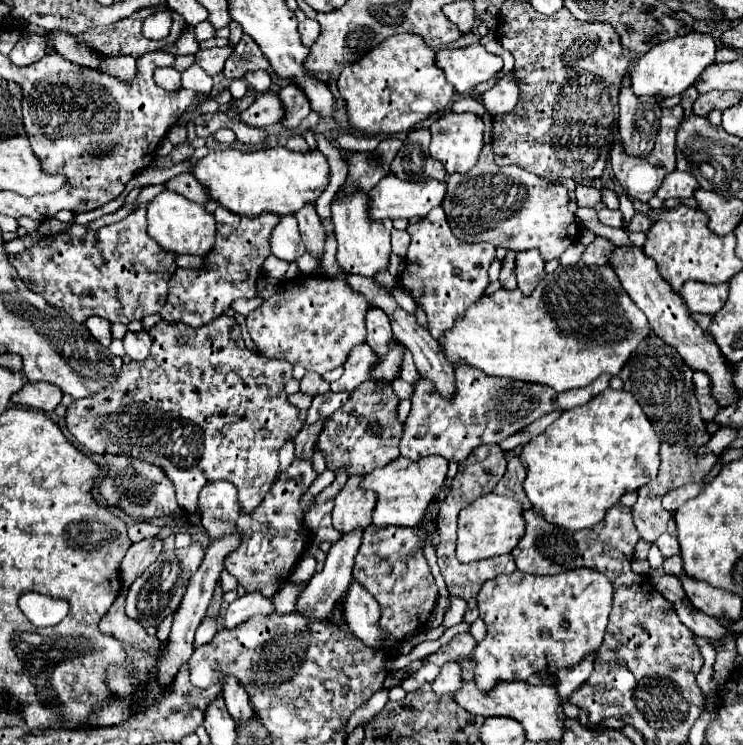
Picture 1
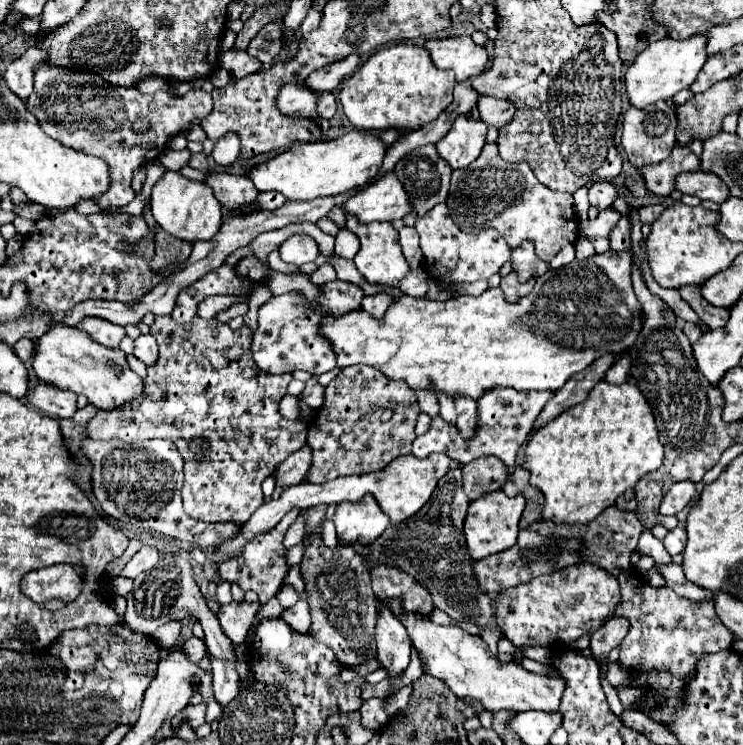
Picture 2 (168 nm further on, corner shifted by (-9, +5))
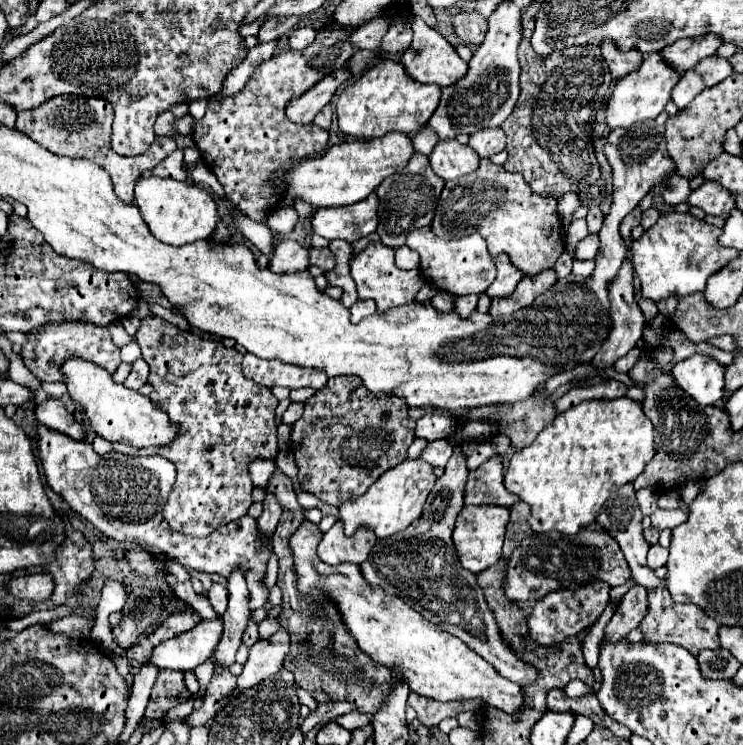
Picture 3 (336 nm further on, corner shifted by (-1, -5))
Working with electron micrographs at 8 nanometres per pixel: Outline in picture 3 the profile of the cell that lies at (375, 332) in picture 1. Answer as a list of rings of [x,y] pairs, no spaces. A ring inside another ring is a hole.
[[[356,301],[350,307],[350,321],[358,323],[358,321],[362,321],[364,317],[368,317],[372,313],[376,313],[376,303],[374,301]]]

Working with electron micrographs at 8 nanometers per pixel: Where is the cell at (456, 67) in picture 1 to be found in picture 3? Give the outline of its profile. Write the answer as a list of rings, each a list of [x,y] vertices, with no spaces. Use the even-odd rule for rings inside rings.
[[[416,15],[410,17],[410,23],[412,23],[414,39],[412,39],[412,45],[404,51],[404,55],[400,59],[400,63],[404,65],[408,77],[412,77],[418,83],[434,83],[434,85],[440,85],[440,87],[448,87],[448,85],[454,85],[460,77],[466,75],[468,63],[458,57],[456,49],[438,31],[428,27]]]

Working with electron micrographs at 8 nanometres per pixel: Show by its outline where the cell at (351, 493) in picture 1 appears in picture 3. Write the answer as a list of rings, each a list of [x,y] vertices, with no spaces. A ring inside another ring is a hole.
[[[334,523],[334,527],[324,533],[318,545],[318,557],[328,565],[340,563],[356,563],[360,565],[372,551],[376,543],[376,535],[370,529],[358,529],[354,537],[344,535],[342,523]]]

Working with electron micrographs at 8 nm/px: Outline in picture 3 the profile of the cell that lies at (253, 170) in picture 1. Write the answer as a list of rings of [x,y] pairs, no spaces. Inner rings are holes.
[[[390,131],[390,135],[384,135],[382,139],[334,145],[320,159],[304,159],[284,175],[288,189],[282,195],[282,205],[292,205],[294,197],[300,197],[312,207],[342,207],[358,203],[376,191],[386,177],[402,171],[414,153],[416,149],[410,135],[398,135],[398,131]]]

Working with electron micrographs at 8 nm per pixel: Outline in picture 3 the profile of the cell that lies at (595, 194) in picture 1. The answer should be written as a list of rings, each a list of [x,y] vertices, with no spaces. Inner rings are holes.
[[[590,207],[590,211],[588,211],[588,217],[586,217],[586,221],[588,221],[588,233],[598,233],[600,231],[600,227],[602,227],[602,221],[604,221],[604,215],[602,215],[602,211],[598,209],[598,207]]]

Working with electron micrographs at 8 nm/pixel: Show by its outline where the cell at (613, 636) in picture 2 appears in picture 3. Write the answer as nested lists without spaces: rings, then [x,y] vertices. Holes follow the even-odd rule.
[[[632,585],[632,589],[622,597],[612,621],[606,625],[604,637],[610,641],[624,639],[632,629],[640,625],[648,611],[648,589],[642,585]]]

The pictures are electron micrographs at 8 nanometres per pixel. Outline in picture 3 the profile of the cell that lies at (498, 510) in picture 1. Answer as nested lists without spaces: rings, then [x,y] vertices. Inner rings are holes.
[[[466,505],[460,511],[454,531],[452,531],[452,541],[464,569],[472,573],[480,573],[500,559],[504,527],[508,523],[508,517],[510,517],[510,509],[498,507],[498,505]]]

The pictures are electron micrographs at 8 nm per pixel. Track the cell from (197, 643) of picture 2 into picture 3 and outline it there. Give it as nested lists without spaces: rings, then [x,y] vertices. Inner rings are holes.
[[[160,671],[150,703],[146,707],[146,719],[160,719],[164,717],[172,707],[186,703],[192,697],[192,693],[186,693],[186,683],[184,683],[184,673],[182,671]]]

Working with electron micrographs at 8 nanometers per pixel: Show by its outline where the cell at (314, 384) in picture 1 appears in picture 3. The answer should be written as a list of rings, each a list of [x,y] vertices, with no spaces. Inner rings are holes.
[[[290,403],[288,411],[282,415],[282,423],[292,425],[294,421],[298,421],[298,419],[300,419],[300,415],[302,415],[302,409],[304,409],[304,405],[302,405],[302,403]]]

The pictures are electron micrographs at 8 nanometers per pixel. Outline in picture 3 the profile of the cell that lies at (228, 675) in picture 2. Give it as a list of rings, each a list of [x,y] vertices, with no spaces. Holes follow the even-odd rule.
[[[234,571],[234,575],[228,577],[228,609],[222,617],[224,633],[216,651],[216,665],[230,667],[234,663],[234,655],[242,643],[242,635],[250,619],[248,601],[250,593],[246,591],[246,579],[242,571]]]

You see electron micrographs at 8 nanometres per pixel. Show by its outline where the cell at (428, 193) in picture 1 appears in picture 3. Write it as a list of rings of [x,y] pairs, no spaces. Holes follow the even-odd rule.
[[[372,193],[366,199],[346,207],[318,207],[312,215],[312,233],[326,239],[344,239],[354,243],[378,227],[378,197]]]

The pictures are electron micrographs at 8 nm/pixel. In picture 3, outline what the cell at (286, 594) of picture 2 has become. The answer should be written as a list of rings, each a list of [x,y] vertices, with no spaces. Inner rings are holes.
[[[266,617],[260,625],[258,625],[258,631],[260,631],[260,637],[262,639],[270,639],[276,631],[278,631],[278,621],[274,617]]]

